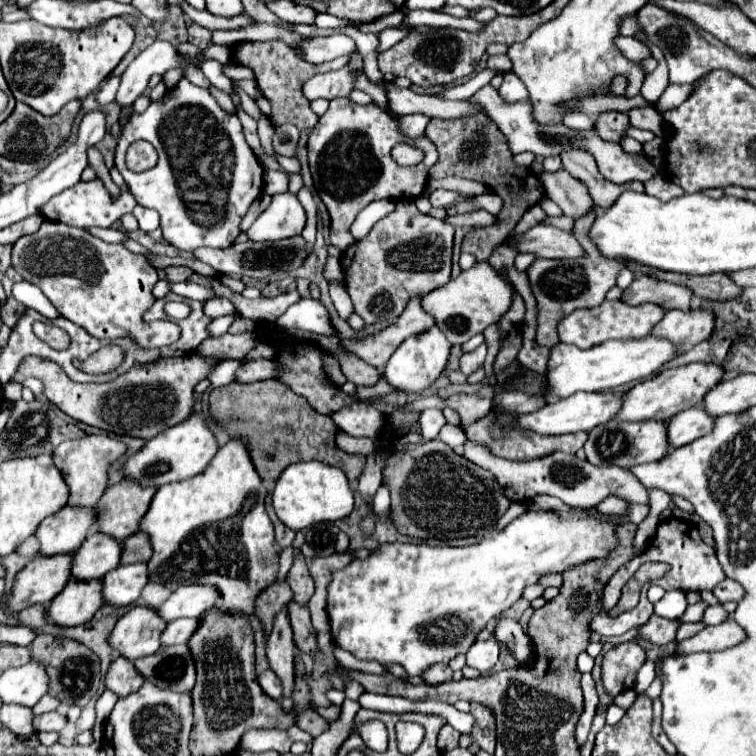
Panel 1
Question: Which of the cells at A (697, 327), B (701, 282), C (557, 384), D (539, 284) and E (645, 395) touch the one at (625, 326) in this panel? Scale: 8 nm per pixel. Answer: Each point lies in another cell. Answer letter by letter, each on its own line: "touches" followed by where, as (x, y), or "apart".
A: touches (658, 323)
B: apart
C: touches (604, 341)
D: touches (571, 313)
E: apart

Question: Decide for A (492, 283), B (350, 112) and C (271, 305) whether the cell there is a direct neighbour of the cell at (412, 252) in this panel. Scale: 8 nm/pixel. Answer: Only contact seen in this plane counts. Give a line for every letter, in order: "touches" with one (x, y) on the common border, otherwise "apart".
A: touches (437, 287)
B: touches (406, 198)
C: apart

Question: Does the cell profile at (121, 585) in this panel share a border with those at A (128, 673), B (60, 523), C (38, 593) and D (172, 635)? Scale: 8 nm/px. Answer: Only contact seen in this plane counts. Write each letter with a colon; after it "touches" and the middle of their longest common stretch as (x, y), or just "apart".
A: apart
B: apart
C: apart
D: apart

